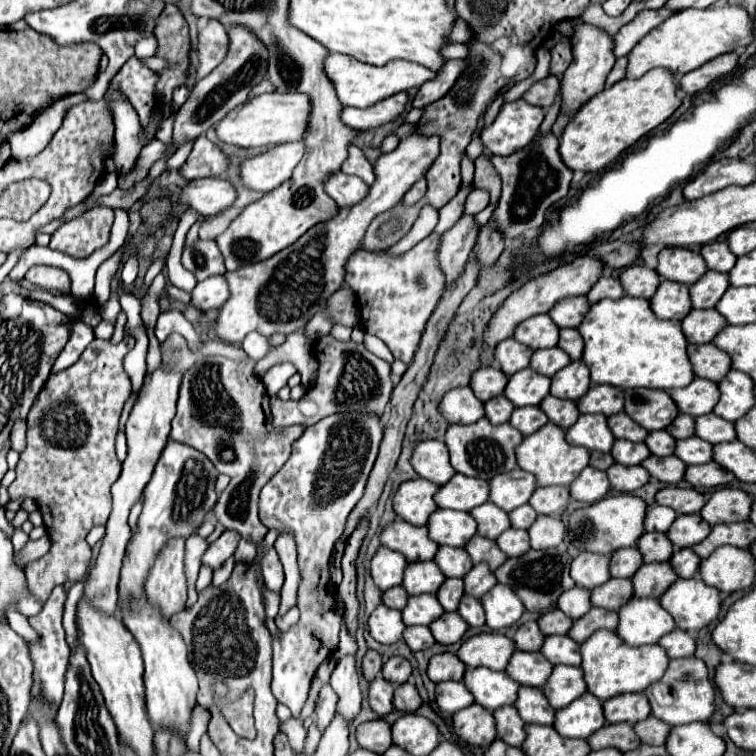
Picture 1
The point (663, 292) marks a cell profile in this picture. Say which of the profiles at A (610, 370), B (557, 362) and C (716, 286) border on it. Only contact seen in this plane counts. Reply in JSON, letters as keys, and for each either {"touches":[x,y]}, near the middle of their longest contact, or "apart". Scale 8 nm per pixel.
{"A":{"touches":[658,316]},"B":"apart","C":{"touches":[690,297]}}

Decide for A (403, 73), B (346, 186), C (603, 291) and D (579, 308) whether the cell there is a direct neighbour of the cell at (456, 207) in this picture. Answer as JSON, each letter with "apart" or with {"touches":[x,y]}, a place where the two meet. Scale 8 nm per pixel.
{"A":"apart","B":"apart","C":"apart","D":"apart"}

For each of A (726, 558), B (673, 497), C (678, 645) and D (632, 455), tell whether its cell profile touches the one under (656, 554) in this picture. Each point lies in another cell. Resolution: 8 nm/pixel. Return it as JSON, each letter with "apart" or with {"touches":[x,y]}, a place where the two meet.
{"A":"apart","B":"apart","C":"apart","D":"apart"}

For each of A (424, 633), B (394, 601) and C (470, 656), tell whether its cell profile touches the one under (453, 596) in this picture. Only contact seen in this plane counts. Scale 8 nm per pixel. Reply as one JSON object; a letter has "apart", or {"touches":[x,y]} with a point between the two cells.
{"A":"apart","B":"apart","C":"apart"}

